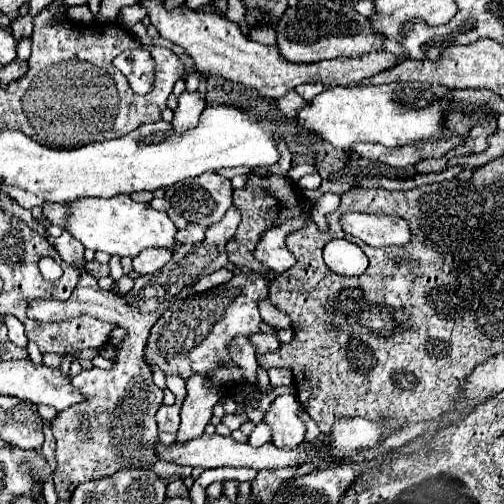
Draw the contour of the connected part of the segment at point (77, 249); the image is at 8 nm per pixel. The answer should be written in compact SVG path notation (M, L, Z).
M64 231L56 241L54 241L54 249L60 253L62 261L66 261L68 265L74 267L84 267L84 245L80 241L76 241L68 231Z

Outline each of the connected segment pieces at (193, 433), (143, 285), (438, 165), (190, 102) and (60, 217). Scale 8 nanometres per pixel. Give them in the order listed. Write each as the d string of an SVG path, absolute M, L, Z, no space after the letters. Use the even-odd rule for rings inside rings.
M192 375L192 379L186 379L186 399L182 403L182 425L178 429L176 441L184 443L188 439L194 439L204 433L204 427L210 423L212 409L222 397L222 389L214 383L208 383L204 375Z
M230 207L224 219L220 219L220 223L212 225L206 231L206 239L202 243L180 245L174 251L174 257L168 265L164 265L152 275L138 277L134 289L124 297L100 289L96 279L82 269L82 279L68 301L62 303L34 299L28 305L28 317L36 321L60 323L64 319L86 313L92 317L108 319L110 323L128 331L126 339L122 341L122 347L118 349L118 359L114 361L114 367L110 371L94 367L74 377L74 387L86 395L86 401L60 411L58 417L52 421L52 431L58 445L58 471L54 475L54 485L60 499L70 497L68 487L72 483L80 485L92 479L102 479L116 473L118 469L150 467L150 463L156 461L154 445L158 441L158 427L154 415L162 405L162 391L154 385L150 367L144 359L148 331L174 301L188 297L188 293L200 277L210 275L228 263L226 243L234 237L240 219L240 211L236 211L236 207Z
M440 157L440 159L424 159L424 161L416 163L414 169L418 173L438 173L438 171L442 171L446 167L446 161L448 161L446 157Z
M182 93L178 97L178 107L174 109L174 117L172 117L172 127L174 131L190 131L192 127L196 127L200 113L204 111L206 101L200 99L198 93Z
M48 203L42 209L44 209L44 215L46 215L46 219L50 223L64 227L64 223L68 219L68 205L64 205L64 203Z

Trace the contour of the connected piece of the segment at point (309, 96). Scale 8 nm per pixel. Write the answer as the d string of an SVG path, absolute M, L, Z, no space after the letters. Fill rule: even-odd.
M308 83L308 85L300 85L300 87L296 87L296 91L306 99L306 101L312 101L316 95L320 95L320 91L324 91L324 87L322 87L322 83Z

